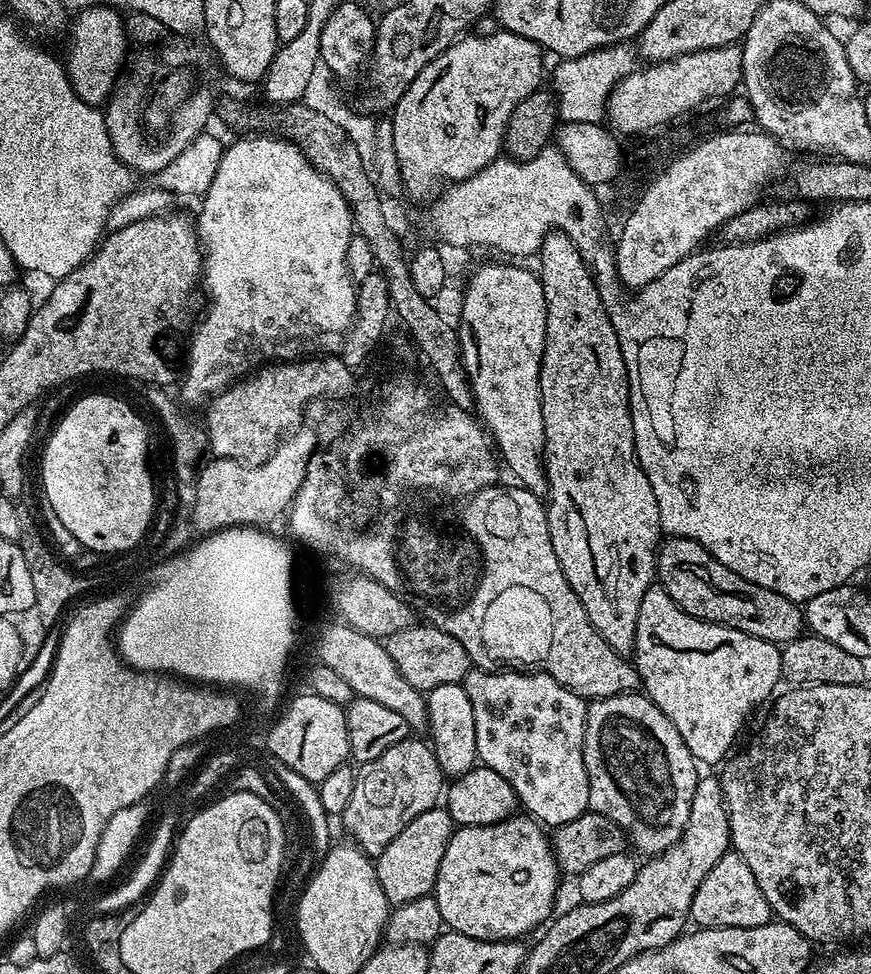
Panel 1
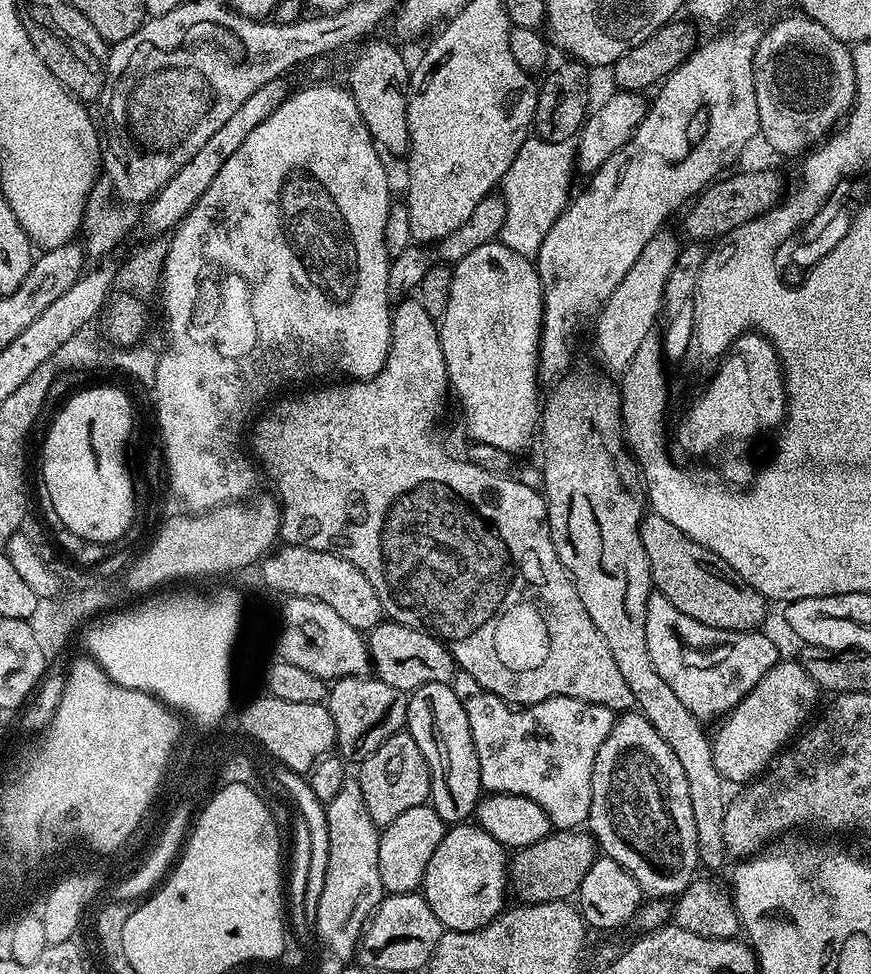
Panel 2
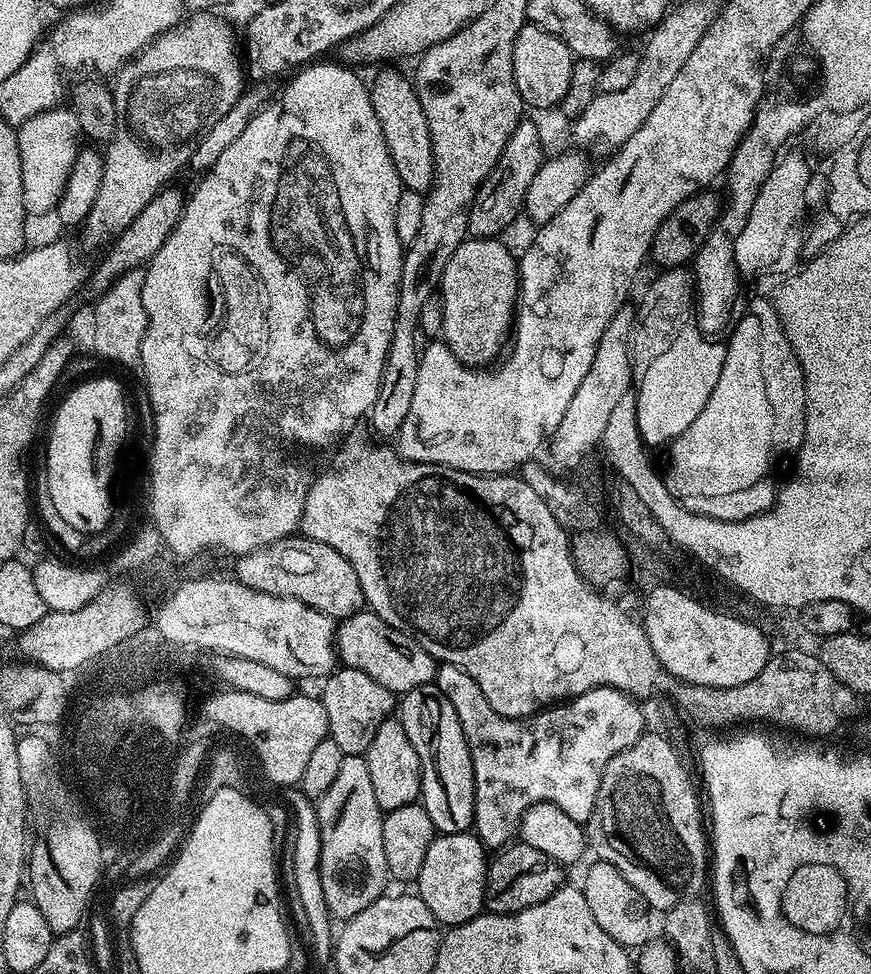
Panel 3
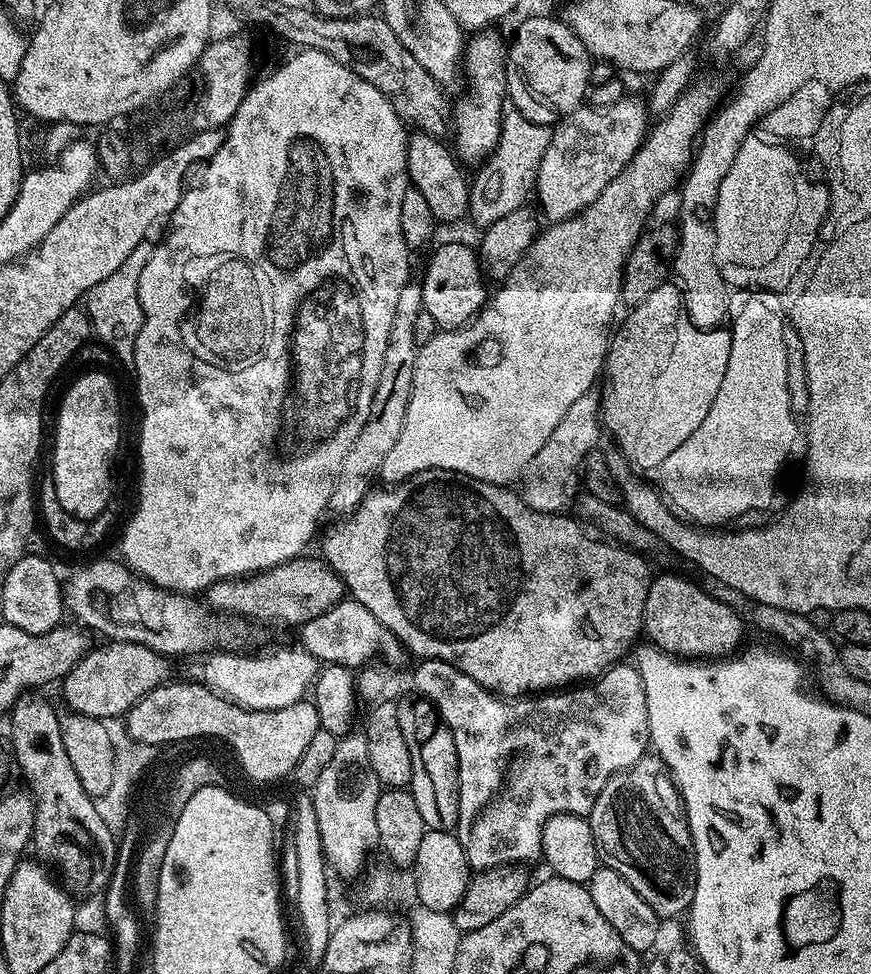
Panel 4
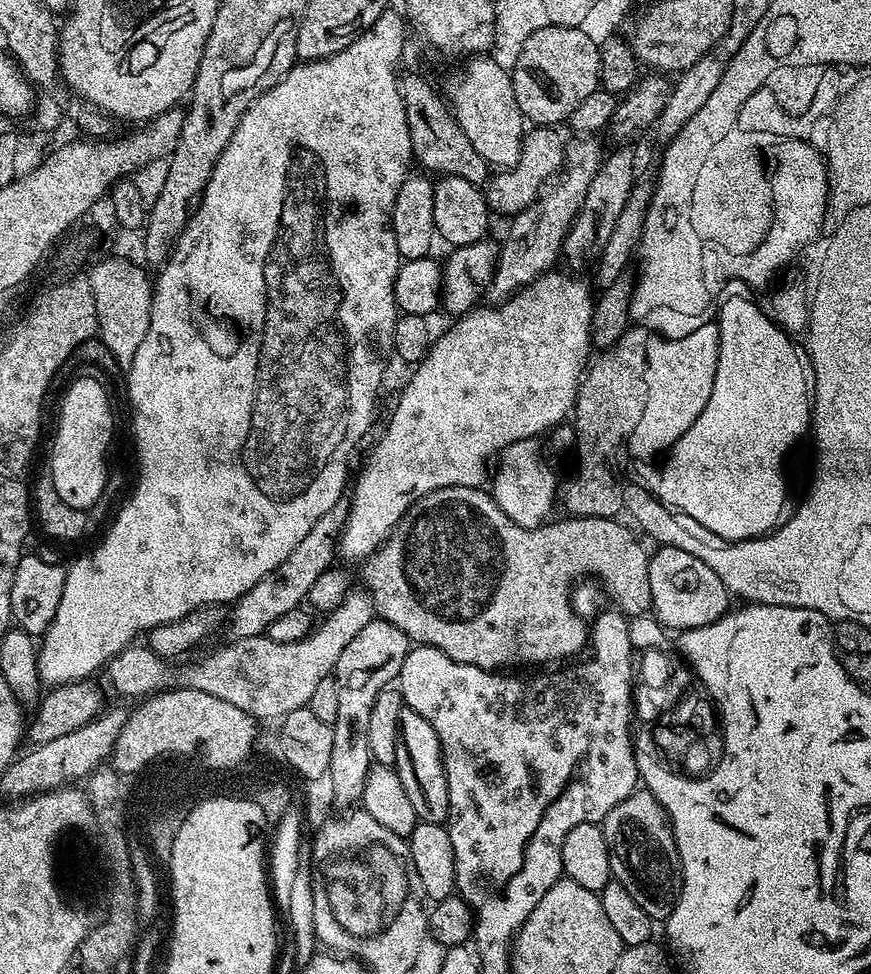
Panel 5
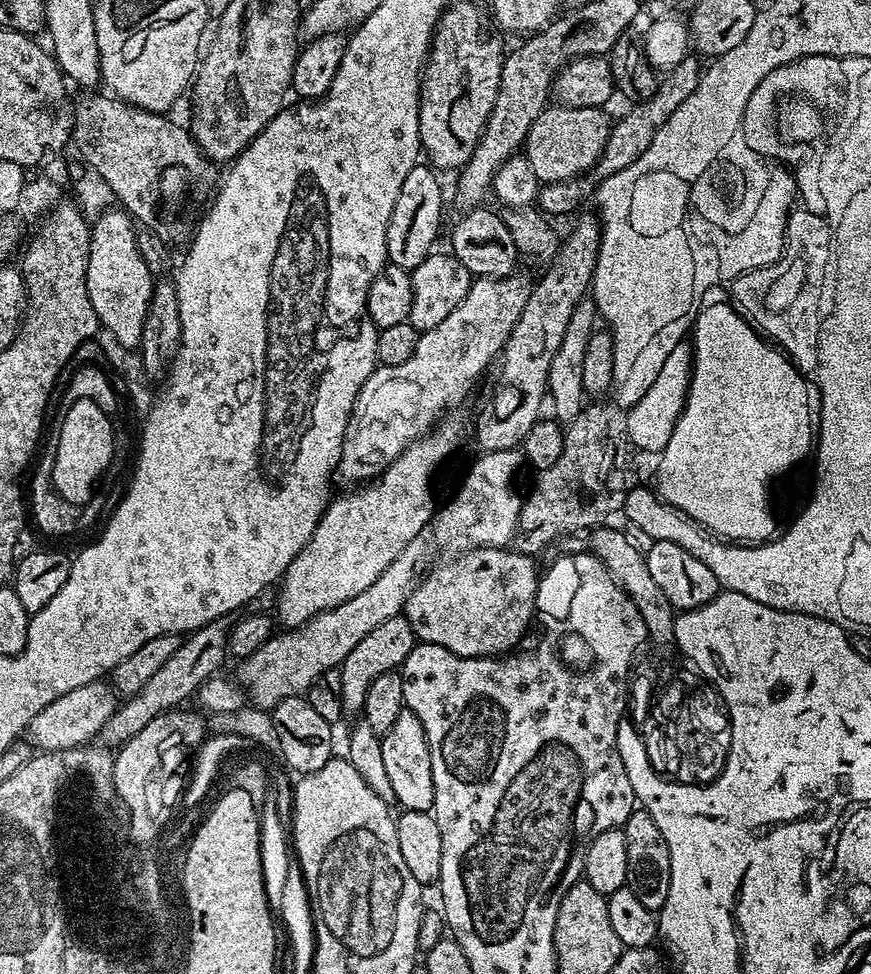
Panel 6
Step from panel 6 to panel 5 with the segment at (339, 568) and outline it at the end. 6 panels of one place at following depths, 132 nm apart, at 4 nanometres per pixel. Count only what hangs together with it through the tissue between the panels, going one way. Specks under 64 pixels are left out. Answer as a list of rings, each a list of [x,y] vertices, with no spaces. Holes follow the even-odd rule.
[[[553,270],[550,272],[544,273],[544,275],[539,276],[534,282],[530,282],[526,285],[525,288],[521,288],[520,291],[516,292],[511,298],[497,303],[495,306],[488,306],[492,308],[484,308],[485,306],[477,306],[472,311],[468,311],[464,315],[461,315],[459,319],[455,322],[457,324],[452,324],[448,329],[445,330],[444,333],[437,335],[435,339],[433,339],[432,347],[429,348],[427,354],[424,356],[423,360],[420,361],[419,364],[415,365],[411,369],[412,377],[408,380],[408,385],[405,386],[404,389],[400,392],[400,401],[396,404],[396,409],[392,412],[392,421],[388,424],[388,429],[384,432],[384,437],[381,438],[380,441],[377,442],[376,445],[372,448],[372,453],[368,456],[368,461],[365,462],[364,465],[360,468],[360,473],[355,473],[354,476],[354,484],[356,480],[356,486],[351,487],[350,496],[352,492],[352,500],[350,499],[350,503],[348,504],[348,517],[346,518],[346,522],[344,523],[344,529],[342,530],[342,534],[340,535],[340,542],[338,545],[338,552],[341,557],[345,556],[348,560],[357,560],[357,562],[363,562],[368,559],[369,556],[373,556],[380,549],[380,547],[384,544],[384,541],[387,540],[389,534],[395,530],[396,525],[399,524],[401,518],[403,518],[409,511],[412,509],[413,504],[416,503],[417,500],[420,499],[421,496],[425,496],[426,494],[430,494],[434,490],[442,490],[443,488],[449,488],[450,486],[470,486],[471,488],[479,488],[481,485],[485,483],[489,479],[490,476],[490,464],[488,468],[487,460],[495,457],[497,454],[504,451],[504,449],[508,448],[514,442],[518,442],[519,440],[525,440],[526,438],[530,438],[531,436],[539,437],[541,435],[540,432],[547,433],[549,430],[556,427],[557,424],[565,423],[566,417],[573,411],[573,405],[576,403],[576,392],[580,388],[580,382],[582,377],[586,372],[586,365],[589,363],[590,357],[588,358],[588,352],[591,353],[593,351],[592,347],[592,306],[594,303],[594,292],[590,287],[588,289],[588,284],[576,274],[567,274],[568,276],[563,276],[560,273],[560,270]]]

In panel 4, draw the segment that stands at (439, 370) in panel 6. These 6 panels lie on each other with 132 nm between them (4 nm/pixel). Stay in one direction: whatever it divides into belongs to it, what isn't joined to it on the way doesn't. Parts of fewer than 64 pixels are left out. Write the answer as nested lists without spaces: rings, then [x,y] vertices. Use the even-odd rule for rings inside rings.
[[[621,98],[605,108],[581,106],[567,113],[552,128],[550,146],[546,146],[546,154],[542,154],[542,162],[536,171],[534,200],[540,203],[539,215],[541,217],[544,215],[545,221],[559,222],[578,215],[582,209],[590,206],[594,198],[598,198],[598,194],[602,194],[602,190],[606,190],[606,186],[610,186],[613,178],[634,158],[646,135],[649,118],[650,113],[643,99],[628,100],[628,98]]]

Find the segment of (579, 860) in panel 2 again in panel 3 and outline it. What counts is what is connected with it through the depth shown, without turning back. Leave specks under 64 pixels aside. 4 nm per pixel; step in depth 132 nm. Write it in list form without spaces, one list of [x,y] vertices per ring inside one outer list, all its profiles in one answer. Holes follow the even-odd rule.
[[[524,841],[509,843],[489,863],[485,888],[485,909],[498,914],[516,913],[545,901],[565,880],[563,867]]]

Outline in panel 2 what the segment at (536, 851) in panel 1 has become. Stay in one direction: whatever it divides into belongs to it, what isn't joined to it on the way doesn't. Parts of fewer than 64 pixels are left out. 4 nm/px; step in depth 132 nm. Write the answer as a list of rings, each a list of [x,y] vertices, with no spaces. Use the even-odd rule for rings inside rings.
[[[475,823],[449,827],[430,858],[430,866],[426,866],[422,885],[424,901],[445,929],[454,932],[478,930],[505,911],[504,891],[507,893],[510,888],[509,865],[510,856],[504,845]]]

